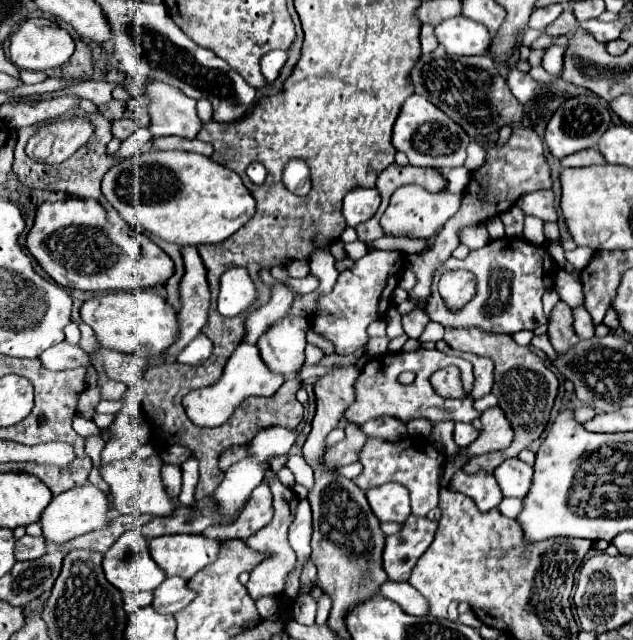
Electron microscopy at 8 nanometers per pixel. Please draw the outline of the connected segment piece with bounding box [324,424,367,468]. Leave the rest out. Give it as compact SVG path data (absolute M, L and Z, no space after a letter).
M350 424L346 428L346 438L330 447L324 455L326 466L332 468L332 466L344 466L356 462L364 444L366 444L366 440L365 434L358 432L358 426Z

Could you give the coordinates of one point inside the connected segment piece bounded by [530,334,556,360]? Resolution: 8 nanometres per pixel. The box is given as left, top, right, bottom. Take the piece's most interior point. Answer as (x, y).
(539, 342)

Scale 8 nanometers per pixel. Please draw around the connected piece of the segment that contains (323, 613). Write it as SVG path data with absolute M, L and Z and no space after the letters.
M320 596L318 598L318 614L316 614L316 624L326 624L328 620L328 614L330 614L330 608L332 608L332 600L328 600L328 596Z

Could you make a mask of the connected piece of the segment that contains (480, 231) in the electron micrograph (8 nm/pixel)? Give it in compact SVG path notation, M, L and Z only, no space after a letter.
M480 222L480 224L474 224L474 226L466 226L458 232L458 238L462 244L466 244L470 250L476 250L480 246L484 246L486 242L490 242L490 236L486 232L486 226Z

